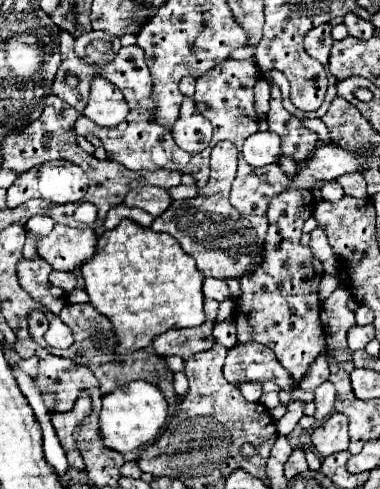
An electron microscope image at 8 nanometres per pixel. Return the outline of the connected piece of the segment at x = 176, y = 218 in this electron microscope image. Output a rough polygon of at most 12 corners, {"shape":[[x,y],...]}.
{"shape":[[236,146],[212,148],[210,180],[150,228],[174,236],[204,276],[260,262],[268,220],[228,202]]}

